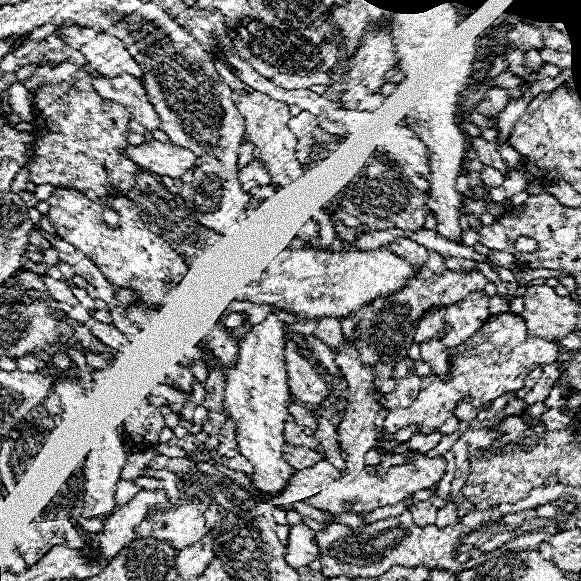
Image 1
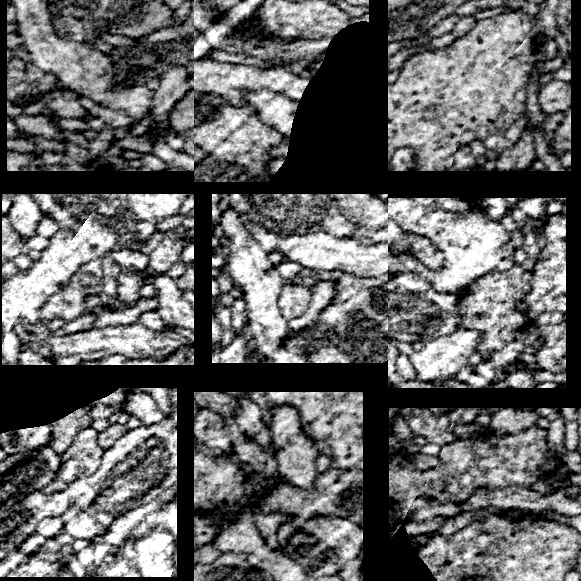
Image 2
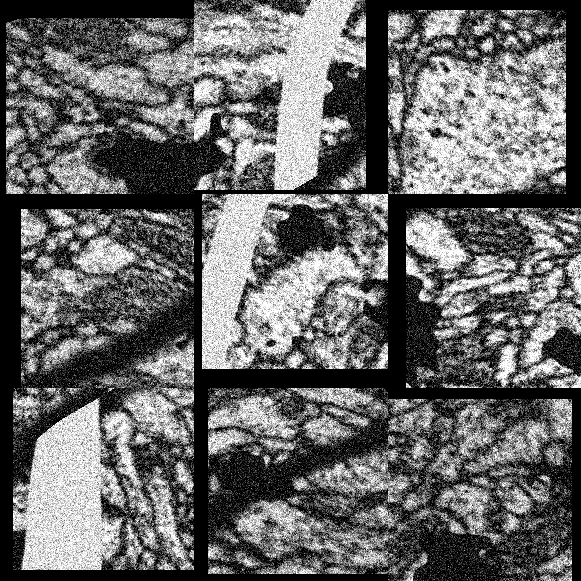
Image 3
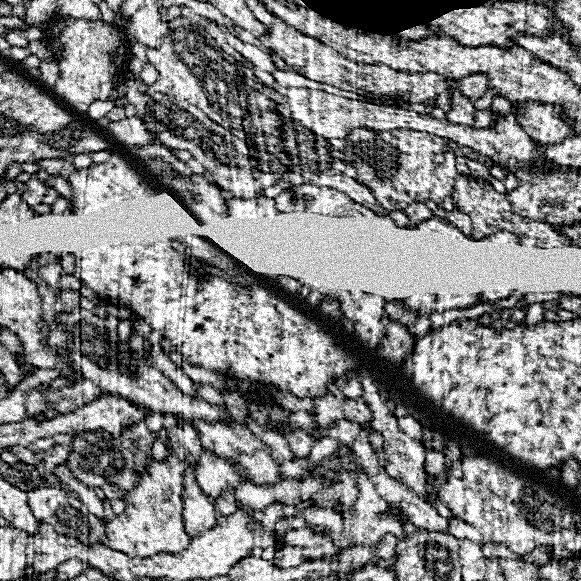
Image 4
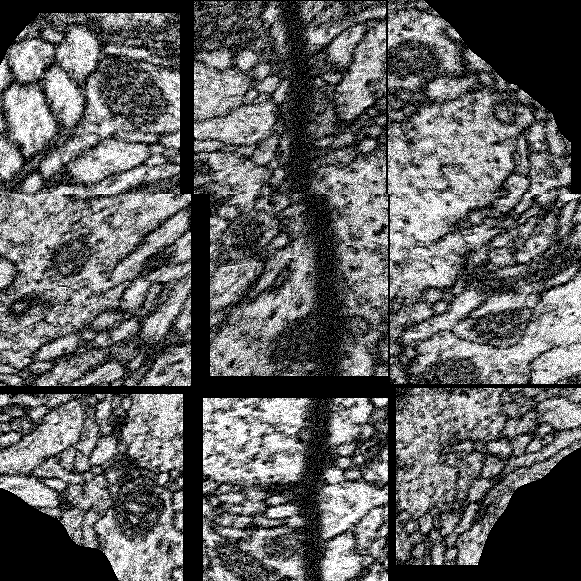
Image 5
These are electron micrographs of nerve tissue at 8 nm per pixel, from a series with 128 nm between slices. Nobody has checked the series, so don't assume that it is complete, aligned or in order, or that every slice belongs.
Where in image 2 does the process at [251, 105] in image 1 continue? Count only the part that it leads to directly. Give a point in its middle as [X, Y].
[357, 205]

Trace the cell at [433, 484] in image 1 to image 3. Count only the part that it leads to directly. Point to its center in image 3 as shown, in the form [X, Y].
[273, 322]

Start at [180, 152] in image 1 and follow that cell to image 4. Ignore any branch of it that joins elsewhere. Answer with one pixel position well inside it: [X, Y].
[131, 131]

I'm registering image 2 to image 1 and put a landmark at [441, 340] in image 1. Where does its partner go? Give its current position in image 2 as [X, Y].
[518, 82]

